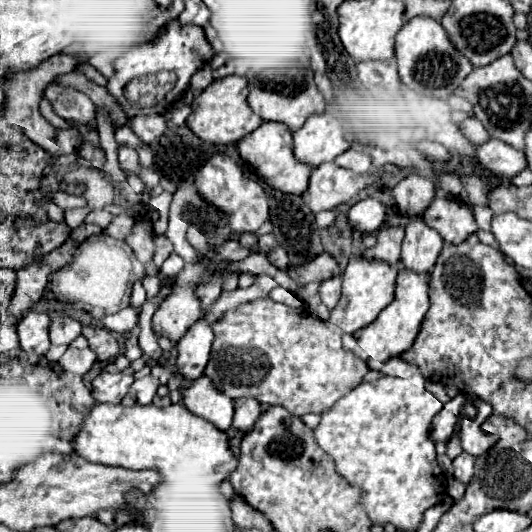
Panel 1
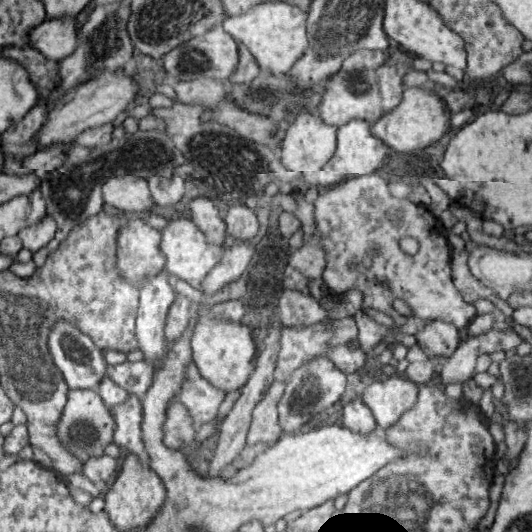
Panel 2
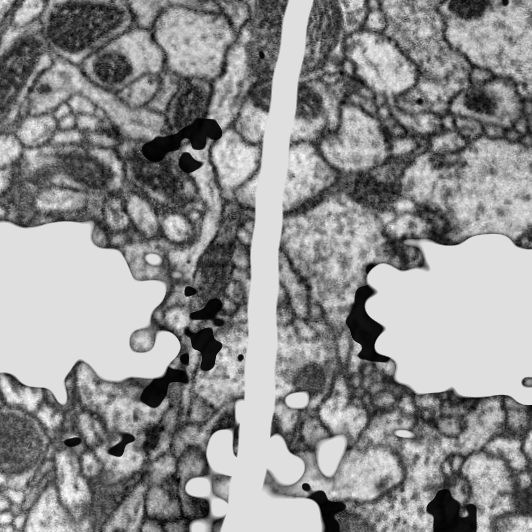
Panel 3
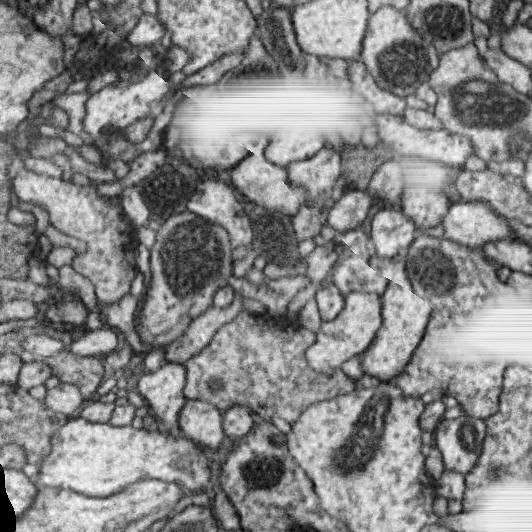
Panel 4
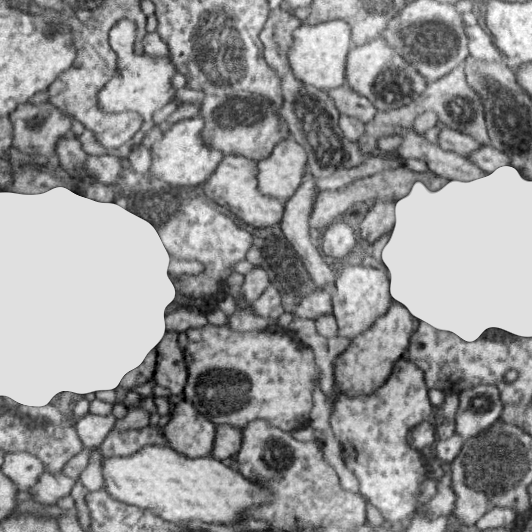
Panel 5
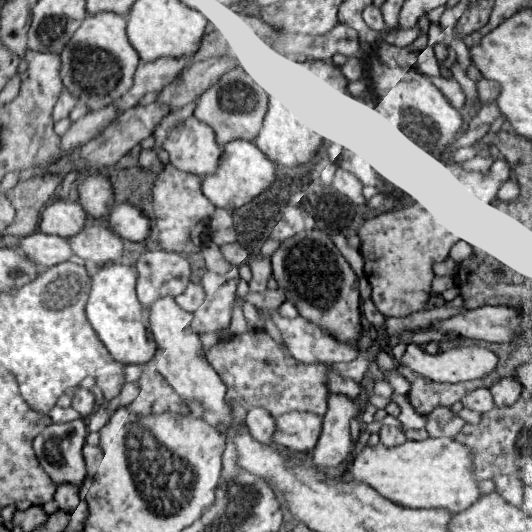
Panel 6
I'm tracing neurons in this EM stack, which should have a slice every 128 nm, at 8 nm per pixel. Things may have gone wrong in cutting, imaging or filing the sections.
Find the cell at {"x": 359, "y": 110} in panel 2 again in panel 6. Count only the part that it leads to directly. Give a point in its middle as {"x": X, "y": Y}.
{"x": 235, "y": 107}

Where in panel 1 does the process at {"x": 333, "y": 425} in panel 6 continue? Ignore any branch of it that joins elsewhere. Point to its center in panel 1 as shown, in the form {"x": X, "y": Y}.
{"x": 194, "y": 348}

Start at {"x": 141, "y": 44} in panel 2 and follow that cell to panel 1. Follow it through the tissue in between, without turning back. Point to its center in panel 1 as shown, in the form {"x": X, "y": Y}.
{"x": 480, "y": 23}

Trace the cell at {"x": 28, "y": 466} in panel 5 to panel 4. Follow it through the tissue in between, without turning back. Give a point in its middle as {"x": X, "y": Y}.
{"x": 12, "y": 457}

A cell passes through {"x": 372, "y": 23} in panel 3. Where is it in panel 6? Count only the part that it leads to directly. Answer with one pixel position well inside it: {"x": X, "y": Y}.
{"x": 371, "y": 15}

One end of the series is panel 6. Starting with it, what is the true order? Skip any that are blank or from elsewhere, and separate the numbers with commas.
6, 4, 1, 5, 3, 2

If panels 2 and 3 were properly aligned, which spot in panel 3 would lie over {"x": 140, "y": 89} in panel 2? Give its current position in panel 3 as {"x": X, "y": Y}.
{"x": 66, "y": 97}

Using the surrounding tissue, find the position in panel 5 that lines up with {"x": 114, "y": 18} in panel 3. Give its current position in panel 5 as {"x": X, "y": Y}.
{"x": 386, "y": 39}

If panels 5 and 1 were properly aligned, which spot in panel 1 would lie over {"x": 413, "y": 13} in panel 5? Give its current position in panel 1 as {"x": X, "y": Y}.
{"x": 458, "y": 5}

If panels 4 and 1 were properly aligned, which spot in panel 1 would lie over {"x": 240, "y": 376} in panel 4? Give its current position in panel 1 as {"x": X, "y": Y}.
{"x": 261, "y": 359}

